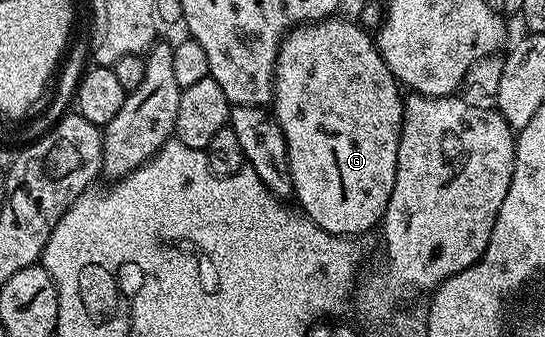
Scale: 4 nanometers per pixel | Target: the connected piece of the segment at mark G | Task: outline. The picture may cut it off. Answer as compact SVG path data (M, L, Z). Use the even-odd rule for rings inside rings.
M331 16L323 18L320 22L296 26L283 38L282 47L278 49L278 60L274 64L272 113L283 130L284 140L287 141L293 195L295 197L298 196L299 202L297 205L300 207L301 213L305 214L307 218L312 219L320 228L324 228L324 232L343 236L358 236L354 234L366 234L373 226L375 229L381 223L382 217L384 217L388 208L388 200L392 196L394 185L396 184L398 145L400 144L400 132L402 131L403 101L404 94L400 89L400 83L382 58L382 53L378 51L377 41L372 37L371 31L363 29L357 21L341 16Z

